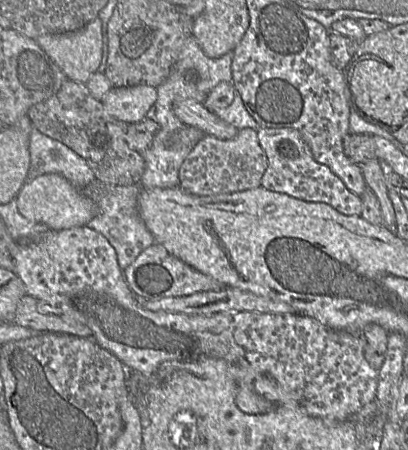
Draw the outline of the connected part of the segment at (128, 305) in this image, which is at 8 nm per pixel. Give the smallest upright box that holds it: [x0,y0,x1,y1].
[8,226,378,422]

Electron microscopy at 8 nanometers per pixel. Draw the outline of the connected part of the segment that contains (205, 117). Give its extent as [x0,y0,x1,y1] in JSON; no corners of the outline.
[173,99,239,140]

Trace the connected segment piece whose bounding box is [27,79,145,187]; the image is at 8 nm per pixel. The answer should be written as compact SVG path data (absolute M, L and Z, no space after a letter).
M66 79L53 96L31 106L27 115L34 128L82 157L98 183L114 187L139 182L145 170L145 160L125 140L128 124L109 115L101 101L92 97L84 83Z

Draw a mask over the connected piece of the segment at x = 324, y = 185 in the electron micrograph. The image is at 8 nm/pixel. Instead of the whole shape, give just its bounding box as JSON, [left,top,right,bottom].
[257,127,361,216]

